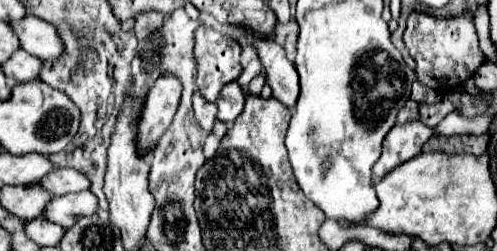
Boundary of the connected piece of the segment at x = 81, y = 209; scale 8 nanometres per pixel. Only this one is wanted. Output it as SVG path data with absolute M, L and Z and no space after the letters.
M82 191L52 199L44 211L44 217L68 229L80 217L92 217L96 215L96 211L98 211L98 197L92 191Z

